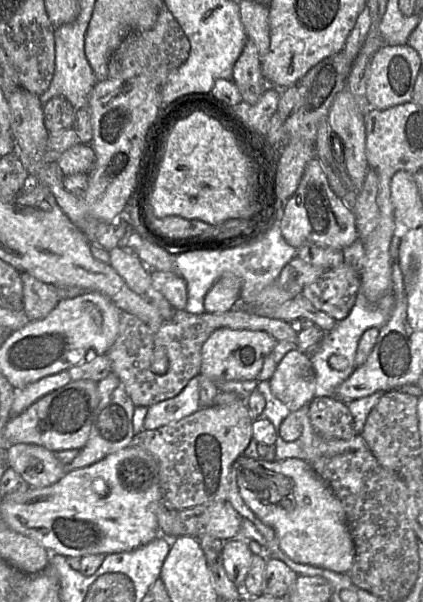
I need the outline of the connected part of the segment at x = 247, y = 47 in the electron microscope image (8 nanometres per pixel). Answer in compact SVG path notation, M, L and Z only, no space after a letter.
M248 38L233 67L232 81L237 86L242 100L250 104L255 104L267 89L261 63L256 45Z

